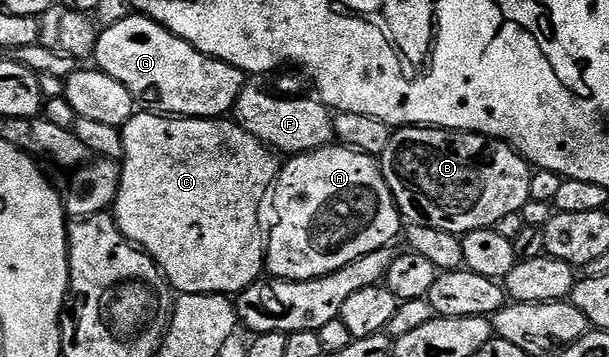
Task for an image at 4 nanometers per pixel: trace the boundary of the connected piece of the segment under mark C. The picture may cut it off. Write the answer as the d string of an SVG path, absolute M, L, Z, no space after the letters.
M147 111L133 113L130 120L120 129L120 147L122 160L120 167L120 186L116 191L114 216L116 226L127 241L138 249L144 250L152 262L164 274L164 280L177 294L182 293L222 293L239 295L243 289L261 280L266 269L266 237L260 233L260 200L269 196L275 186L278 172L278 157L267 145L263 145L254 135L237 125L232 119L209 119L206 117L170 117Z

